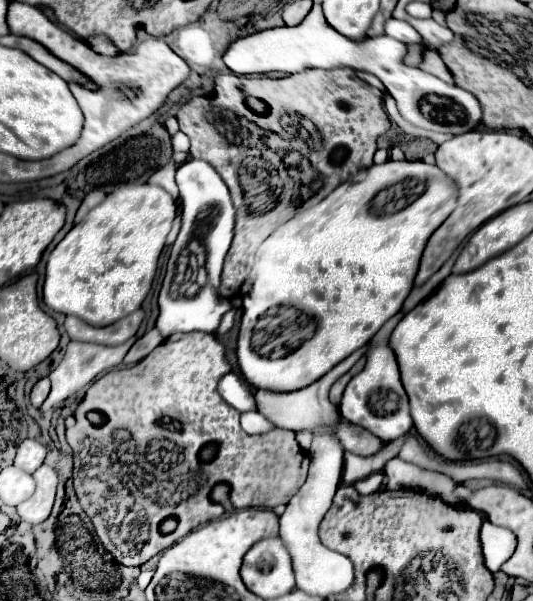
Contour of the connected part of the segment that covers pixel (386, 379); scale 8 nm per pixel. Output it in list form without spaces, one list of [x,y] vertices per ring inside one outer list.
[[[403,311],[393,315],[369,341],[371,349],[367,349],[367,363],[365,363],[363,371],[349,381],[349,385],[343,393],[341,405],[339,405],[343,419],[351,421],[353,425],[363,425],[363,429],[371,429],[371,433],[375,433],[377,437],[383,437],[383,439],[397,439],[397,437],[405,435],[413,425],[411,415],[409,415],[407,395],[405,395],[405,389],[399,379],[397,359],[395,359],[393,349],[389,347],[389,337],[403,315],[405,315]]]

